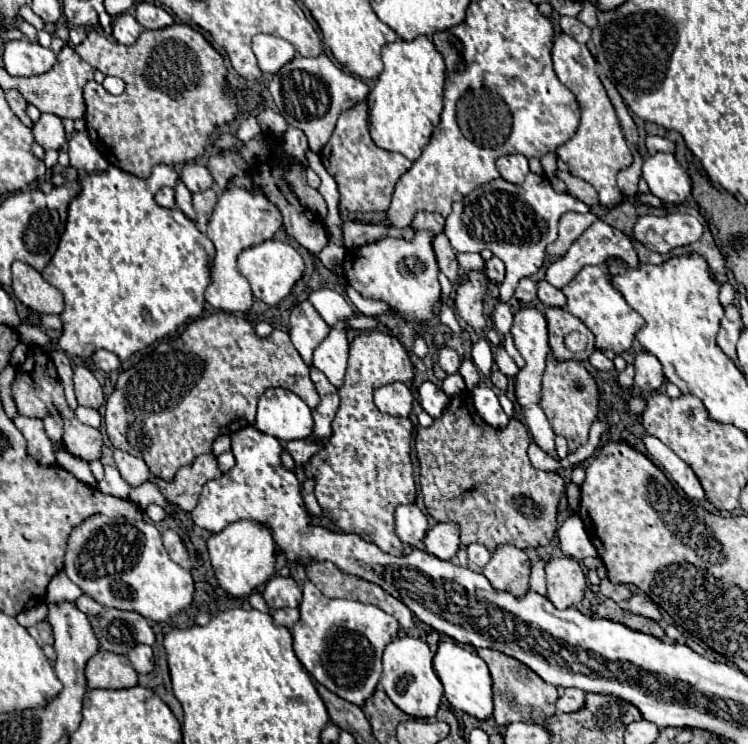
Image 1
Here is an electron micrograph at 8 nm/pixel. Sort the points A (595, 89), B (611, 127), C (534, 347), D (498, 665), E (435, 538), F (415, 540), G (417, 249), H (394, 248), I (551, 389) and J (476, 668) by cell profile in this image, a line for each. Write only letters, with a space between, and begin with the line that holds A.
A B
C
D
E
F
G H
I
J

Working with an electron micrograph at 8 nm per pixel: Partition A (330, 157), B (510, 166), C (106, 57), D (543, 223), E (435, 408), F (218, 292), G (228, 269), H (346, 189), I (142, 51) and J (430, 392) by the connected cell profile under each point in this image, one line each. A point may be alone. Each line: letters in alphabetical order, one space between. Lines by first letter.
A H
B
C I
D
E J
F G

